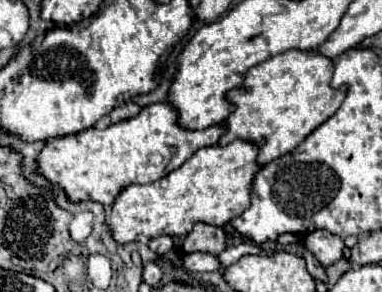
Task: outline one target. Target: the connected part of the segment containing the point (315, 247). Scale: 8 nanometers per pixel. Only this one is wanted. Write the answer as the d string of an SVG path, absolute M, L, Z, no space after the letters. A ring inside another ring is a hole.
M313 230L305 238L305 246L309 252L315 254L315 258L327 268L333 262L337 262L343 256L343 240L339 236L333 236L331 232L325 230Z

